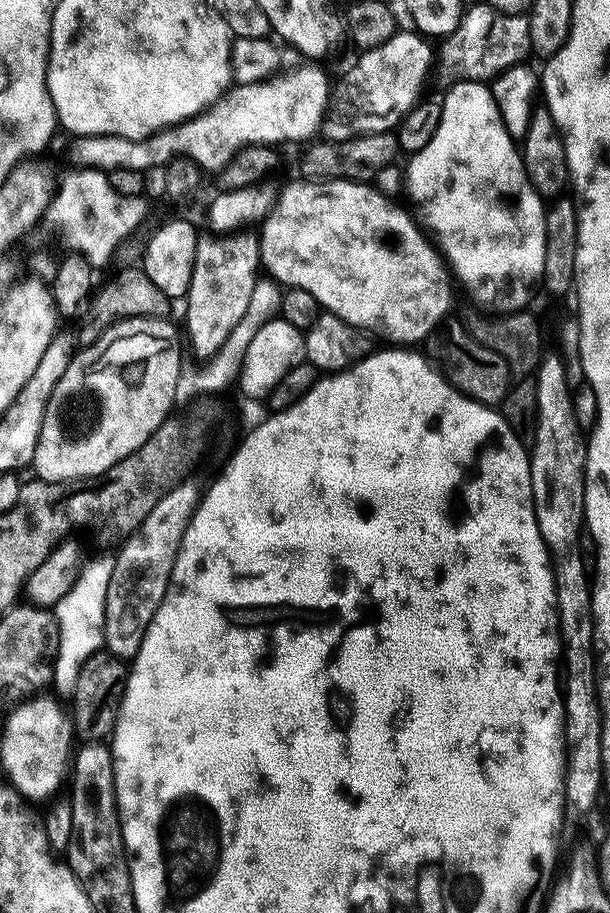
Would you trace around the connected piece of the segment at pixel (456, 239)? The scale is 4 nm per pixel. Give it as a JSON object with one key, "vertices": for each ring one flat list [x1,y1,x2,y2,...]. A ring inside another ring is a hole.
{"vertices":[[458,80,449,88,452,89,445,96,442,96,442,122,438,122,438,130,434,134,434,138,430,138,430,142,426,142,426,146,422,146,422,150,411,153,409,160,412,161,409,162,408,168,406,164,406,196,408,192,408,200,412,203,413,208,411,208,411,211,421,229,434,241,435,247,446,261,451,275,455,279,457,276,464,283,465,290,481,304,477,305,492,314,518,312,527,305,524,303,531,298,532,287,538,284,544,274,544,263,546,262,546,204,534,190,534,186,526,174,521,149,502,122,502,114,498,110,491,87,479,80]]}

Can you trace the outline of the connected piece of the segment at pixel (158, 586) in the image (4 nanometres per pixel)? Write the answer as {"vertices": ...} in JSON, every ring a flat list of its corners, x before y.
{"vertices":[[192,478,185,479,165,492,154,510,150,510,141,522,138,529,140,540,125,539,122,544,124,549,114,556,110,586,106,590,104,648,122,661,131,661,138,654,142,638,166,594,182,538,202,499,202,488,194,481]]}

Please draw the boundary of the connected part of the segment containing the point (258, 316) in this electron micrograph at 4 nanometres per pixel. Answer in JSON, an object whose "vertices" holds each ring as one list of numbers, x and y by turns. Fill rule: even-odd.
{"vertices":[[270,278,257,279,254,293,250,298,247,312,239,320,238,326,227,336,226,342,220,347,219,352,209,357,202,368,182,368,179,372,178,383,175,387,175,405,183,406,192,399,197,399,199,394,212,394,214,390,220,390,239,377,241,366,244,364,246,347,250,346,251,339,257,334,257,330,266,321,273,319,274,313,280,309,280,300,283,296,281,287]]}

